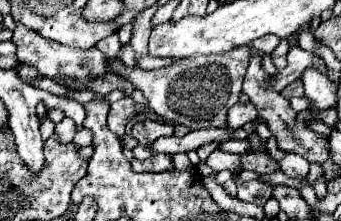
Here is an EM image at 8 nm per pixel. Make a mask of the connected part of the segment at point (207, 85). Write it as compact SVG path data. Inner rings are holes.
M265 35L229 53L187 57L153 71L127 67L121 59L115 57L109 61L109 73L115 73L125 81L131 81L133 87L139 89L149 101L149 109L153 109L163 121L171 125L185 125L191 131L207 129L207 127L225 127L229 107L233 107L239 101L241 85L243 85L243 77L245 77L251 53L257 51L261 55L269 55L279 45L279 41L281 39L275 35Z

